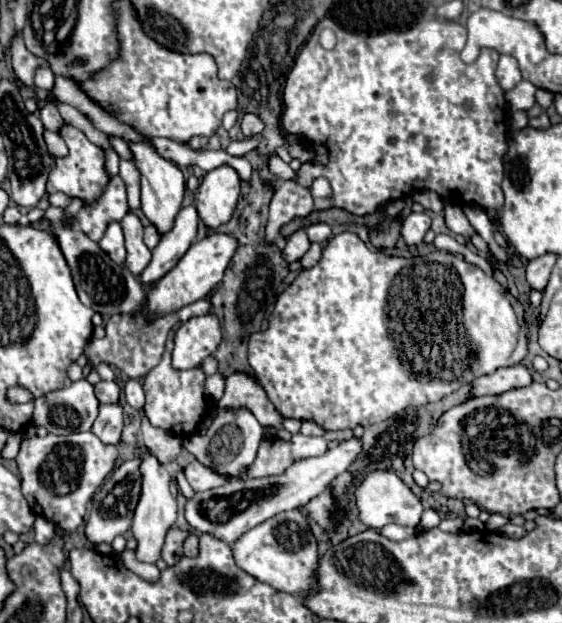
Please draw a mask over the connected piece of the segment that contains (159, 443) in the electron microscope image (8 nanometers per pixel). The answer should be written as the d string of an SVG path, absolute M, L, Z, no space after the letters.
M140 410L140 416L142 416L142 440L144 440L144 448L150 450L150 454L156 456L160 464L176 460L176 456L178 456L178 452L182 448L182 440L178 436L174 436L172 432L158 430L158 428L150 426L150 422L144 418L142 410Z

